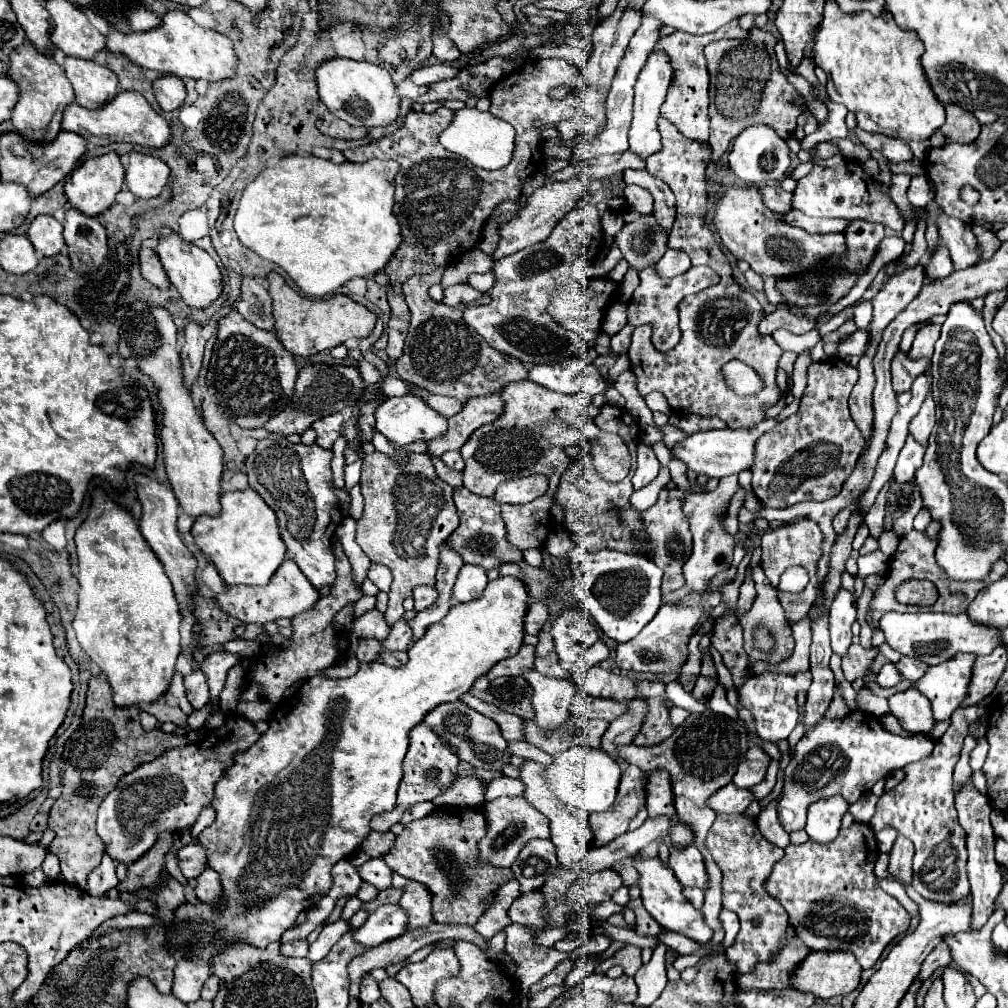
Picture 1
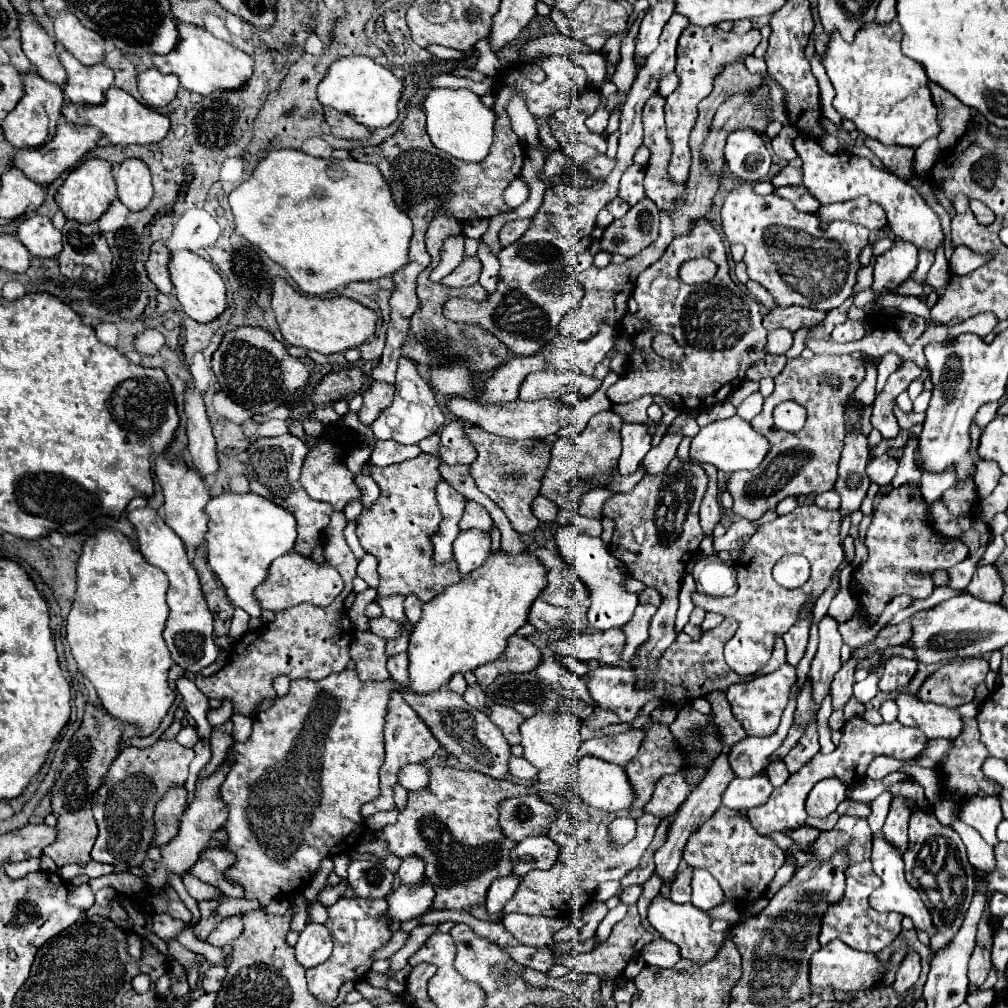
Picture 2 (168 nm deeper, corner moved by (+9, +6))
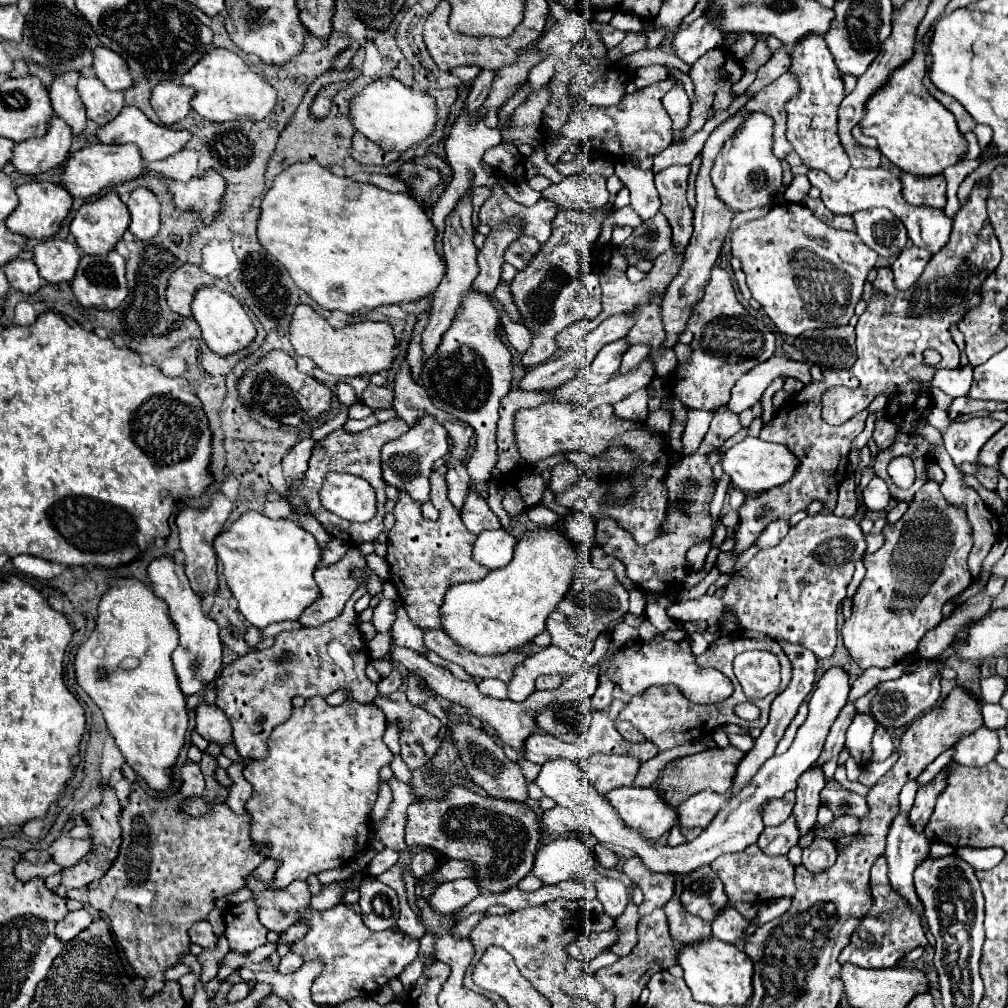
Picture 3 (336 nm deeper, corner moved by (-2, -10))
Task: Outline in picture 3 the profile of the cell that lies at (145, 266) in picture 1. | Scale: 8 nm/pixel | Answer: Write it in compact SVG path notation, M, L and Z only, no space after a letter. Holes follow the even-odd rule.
M184 264L180 266L168 280L168 288L166 288L166 298L168 298L168 306L172 312L180 314L180 316L192 316L190 304L194 300L194 292L198 292L198 288L202 286L212 286L216 284L216 278L206 274L200 266L196 264Z

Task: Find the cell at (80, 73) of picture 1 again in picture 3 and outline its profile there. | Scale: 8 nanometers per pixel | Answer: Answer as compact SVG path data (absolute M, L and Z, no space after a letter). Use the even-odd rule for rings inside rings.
M80 76L76 90L78 90L80 100L86 106L88 118L100 126L114 120L124 108L124 94L110 92L96 76L90 76L90 78Z

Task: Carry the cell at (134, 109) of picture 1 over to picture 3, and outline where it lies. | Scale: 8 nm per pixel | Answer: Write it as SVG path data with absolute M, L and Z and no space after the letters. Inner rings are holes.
M124 106L122 112L112 122L102 126L96 136L102 144L130 144L132 142L140 148L142 158L146 162L156 162L156 160L164 160L164 158L180 152L188 144L188 140L192 138L192 132L188 132L188 130L170 130L166 126L158 126L152 120L148 120L146 114L138 112L138 108Z

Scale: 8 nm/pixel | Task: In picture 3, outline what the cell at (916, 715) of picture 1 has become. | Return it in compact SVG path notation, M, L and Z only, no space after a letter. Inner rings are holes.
M982 726L970 736L962 736L954 748L956 748L954 754L956 762L964 766L986 766L1000 752L998 732Z

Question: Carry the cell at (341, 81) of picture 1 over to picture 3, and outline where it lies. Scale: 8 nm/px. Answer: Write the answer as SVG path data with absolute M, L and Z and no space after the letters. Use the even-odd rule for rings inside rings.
M378 78L352 100L350 120L366 138L376 142L380 148L404 152L434 132L436 100L428 94L412 92L412 88L404 86L400 80Z

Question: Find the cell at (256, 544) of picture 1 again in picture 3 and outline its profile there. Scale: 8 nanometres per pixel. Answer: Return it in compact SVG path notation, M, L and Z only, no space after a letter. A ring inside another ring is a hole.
M246 512L228 532L222 532L214 540L214 550L224 564L224 576L238 600L238 610L260 630L274 622L298 620L304 608L320 598L314 582L320 546L298 522L272 520L260 512Z

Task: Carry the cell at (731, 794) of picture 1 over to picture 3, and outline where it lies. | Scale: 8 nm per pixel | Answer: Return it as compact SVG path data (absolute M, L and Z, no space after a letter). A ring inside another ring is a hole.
M788 792L784 798L780 800L770 800L766 806L764 806L764 824L766 826L778 826L782 824L790 814L792 814L792 808L794 808L794 792Z

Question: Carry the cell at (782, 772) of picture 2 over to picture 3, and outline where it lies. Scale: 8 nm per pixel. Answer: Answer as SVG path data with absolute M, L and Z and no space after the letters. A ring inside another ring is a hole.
M821 804L817 814L817 827L821 830L825 829L826 827L830 827L833 820L834 816L832 811L827 806Z

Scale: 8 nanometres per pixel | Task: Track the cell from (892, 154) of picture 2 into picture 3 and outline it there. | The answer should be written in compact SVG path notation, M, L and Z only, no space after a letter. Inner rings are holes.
M902 172L902 194L910 204L922 204L932 208L944 208L946 206L946 180L942 176L932 178L918 178Z

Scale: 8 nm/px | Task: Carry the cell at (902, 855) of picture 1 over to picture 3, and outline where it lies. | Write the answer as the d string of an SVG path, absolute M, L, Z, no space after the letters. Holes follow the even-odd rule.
M942 770L942 772L938 772L938 776L930 784L926 784L918 790L914 806L910 810L910 820L912 820L916 832L924 832L924 826L926 826L926 822L930 820L930 816L934 812L936 798L946 788L946 784L948 784L948 772Z

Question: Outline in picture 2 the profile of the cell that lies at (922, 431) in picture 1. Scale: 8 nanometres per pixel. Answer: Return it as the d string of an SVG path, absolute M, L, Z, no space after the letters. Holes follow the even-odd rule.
M909 436L905 448L903 448L903 456L901 456L901 462L899 462L899 470L895 474L895 478L891 480L893 486L903 486L907 482L921 482L921 470L917 468L915 464L915 448L917 448L917 436Z

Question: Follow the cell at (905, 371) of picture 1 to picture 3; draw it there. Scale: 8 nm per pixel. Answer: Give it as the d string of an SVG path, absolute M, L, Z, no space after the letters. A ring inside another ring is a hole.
M884 419L876 422L872 438L878 450L886 450L894 442L894 436L896 436L896 428L892 422Z

